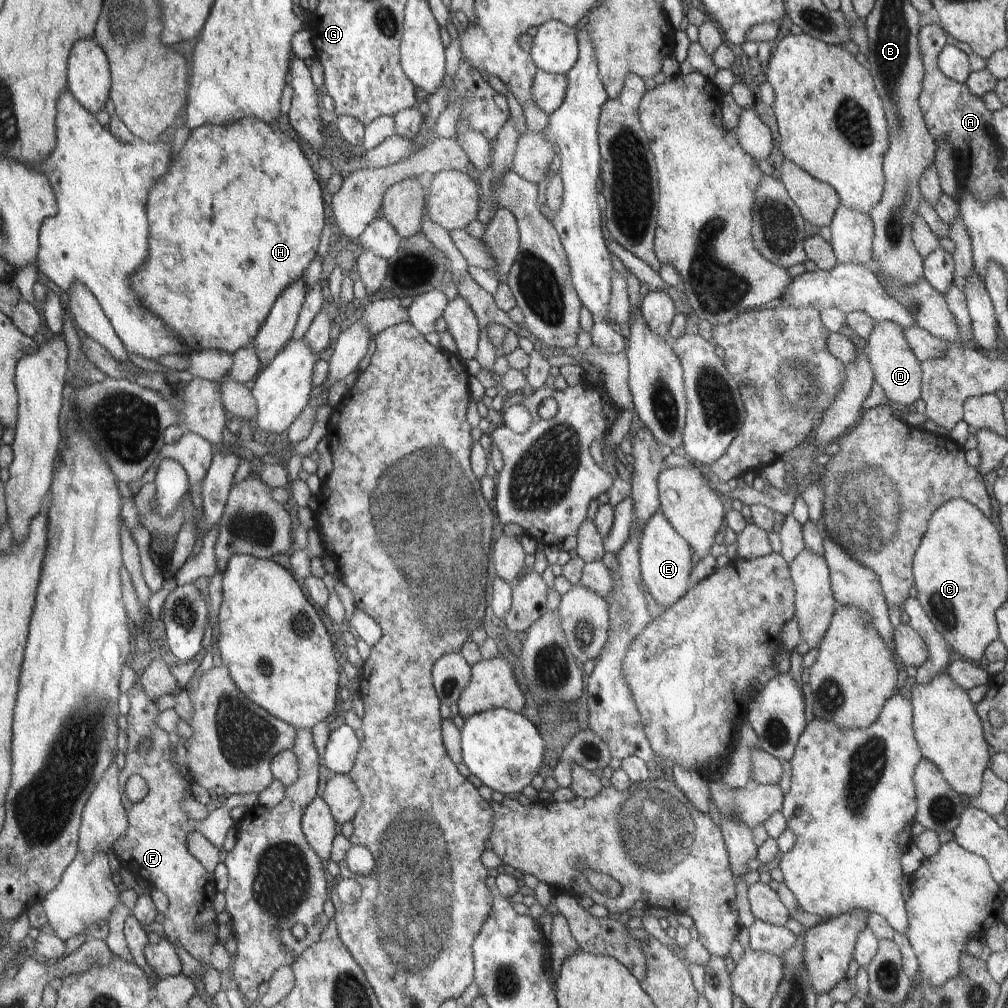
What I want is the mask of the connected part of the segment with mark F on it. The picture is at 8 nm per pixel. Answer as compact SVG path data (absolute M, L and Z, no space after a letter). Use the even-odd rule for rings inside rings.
M134 684L127 693L130 701L128 719L126 766L119 775L119 787L123 795L121 804L127 815L128 828L120 840L114 842L114 850L121 866L129 870L136 878L143 879L153 888L161 890L168 897L169 908L164 913L165 934L168 940L176 945L181 945L190 956L198 962L208 964L211 962L212 946L218 943L217 914L214 910L213 895L206 892L206 885L216 888L213 874L210 874L186 848L186 838L190 832L200 832L204 838L208 838L218 850L223 849L226 833L236 826L236 822L230 817L230 811L244 805L248 808L259 806L259 797L253 793L244 795L228 795L224 806L220 806L214 812L210 812L204 821L194 821L188 818L181 810L179 804L185 796L184 786L186 780L182 779L171 766L174 758L170 755L169 736L166 732L155 726L156 716L159 710L155 702L149 700L140 687ZM148 741L151 746L144 752L139 752L139 744ZM131 775L140 775L148 785L148 795L138 803L132 803L127 798L126 784Z

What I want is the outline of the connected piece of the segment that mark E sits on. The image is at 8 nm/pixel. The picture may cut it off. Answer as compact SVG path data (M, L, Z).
M660 510L648 520L641 533L639 562L642 584L648 588L657 604L668 608L687 594L693 566L692 552L686 540L676 532Z

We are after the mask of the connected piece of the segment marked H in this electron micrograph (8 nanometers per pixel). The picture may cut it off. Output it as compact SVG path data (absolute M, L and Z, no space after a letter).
M247 117L226 125L203 125L191 130L178 158L169 163L167 172L155 182L147 195L146 217L149 225L147 239L149 254L143 266L139 267L129 280L132 293L135 293L139 304L157 320L160 320L160 323L171 329L171 332L175 333L175 336L184 345L187 345L190 353L217 349L233 356L234 352L248 347L266 321L279 295L291 283L302 278L303 273L317 255L326 216L324 216L322 186L316 177L310 160L300 146L300 140L296 140L290 134L281 132L276 127L256 118Z

